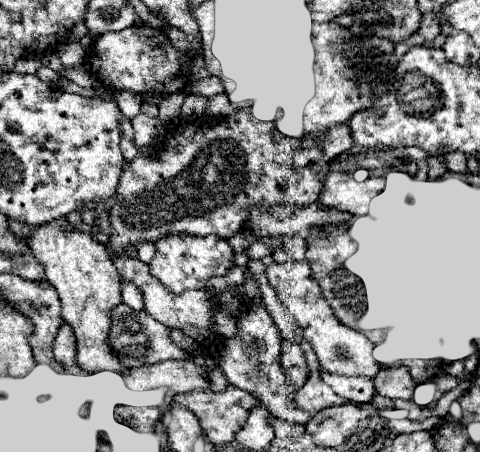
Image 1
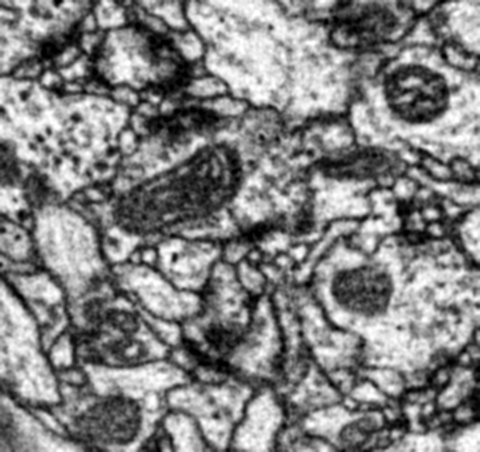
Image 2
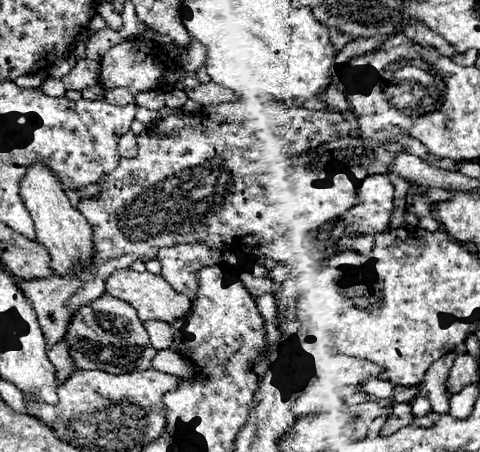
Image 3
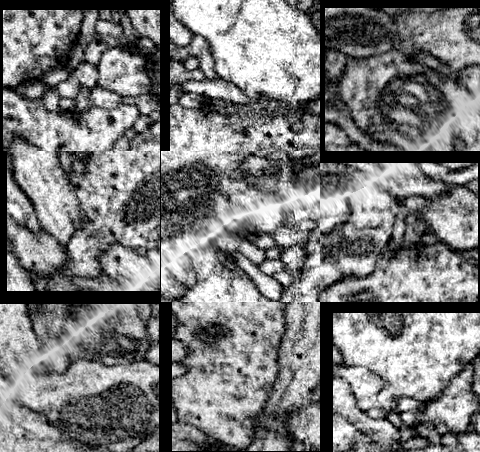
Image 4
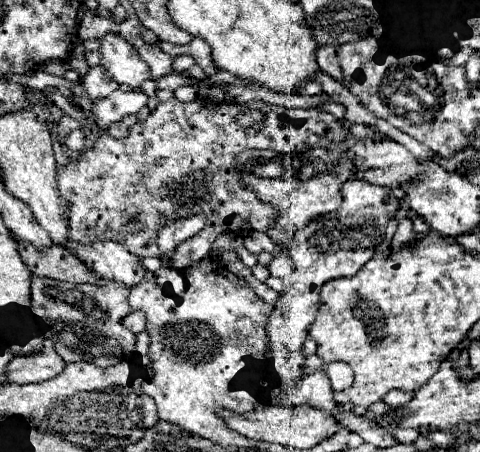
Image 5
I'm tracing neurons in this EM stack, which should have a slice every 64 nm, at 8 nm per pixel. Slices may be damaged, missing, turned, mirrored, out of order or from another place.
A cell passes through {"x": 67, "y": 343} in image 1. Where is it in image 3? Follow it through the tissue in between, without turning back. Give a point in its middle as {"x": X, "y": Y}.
{"x": 60, "y": 356}

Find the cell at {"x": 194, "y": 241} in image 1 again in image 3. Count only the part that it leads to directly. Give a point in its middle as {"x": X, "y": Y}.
{"x": 180, "y": 263}

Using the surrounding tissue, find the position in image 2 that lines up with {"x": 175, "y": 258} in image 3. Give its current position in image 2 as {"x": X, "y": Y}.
{"x": 173, "y": 251}

